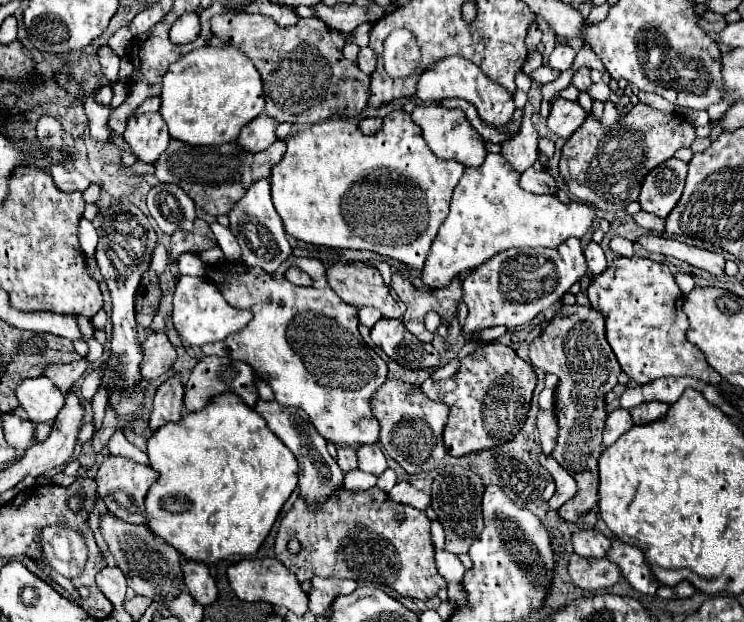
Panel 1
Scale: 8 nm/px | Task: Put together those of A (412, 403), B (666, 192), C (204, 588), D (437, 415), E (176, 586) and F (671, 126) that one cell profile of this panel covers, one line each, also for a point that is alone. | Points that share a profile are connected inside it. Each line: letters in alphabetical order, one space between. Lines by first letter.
A D
B
C
E
F

